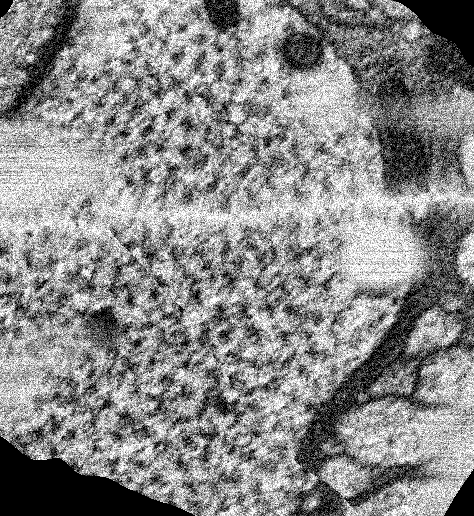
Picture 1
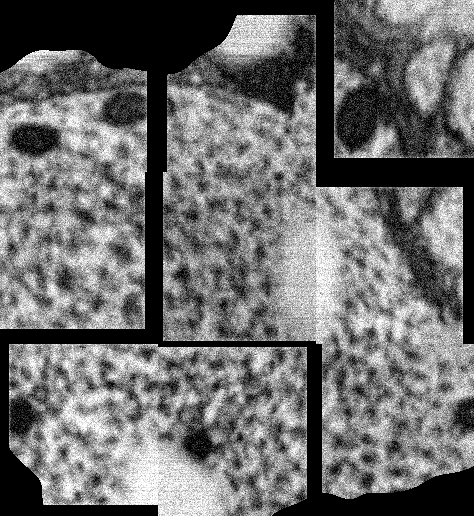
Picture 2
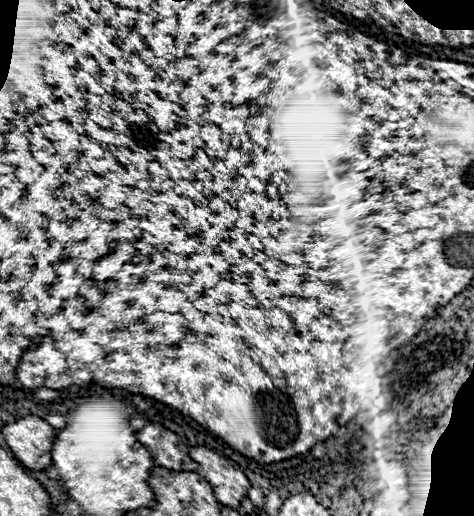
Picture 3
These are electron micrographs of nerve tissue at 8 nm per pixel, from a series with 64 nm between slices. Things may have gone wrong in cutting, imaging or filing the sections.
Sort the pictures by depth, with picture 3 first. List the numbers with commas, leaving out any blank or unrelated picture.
3, 1, 2

